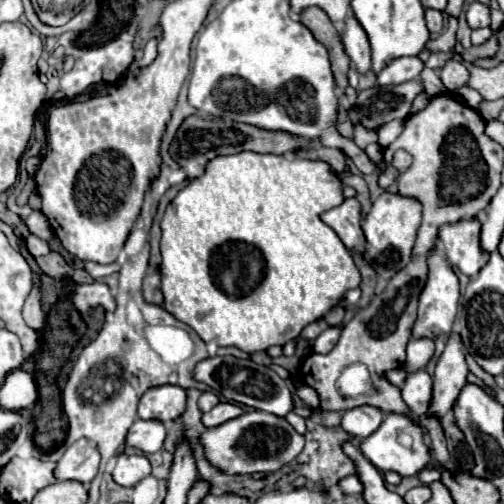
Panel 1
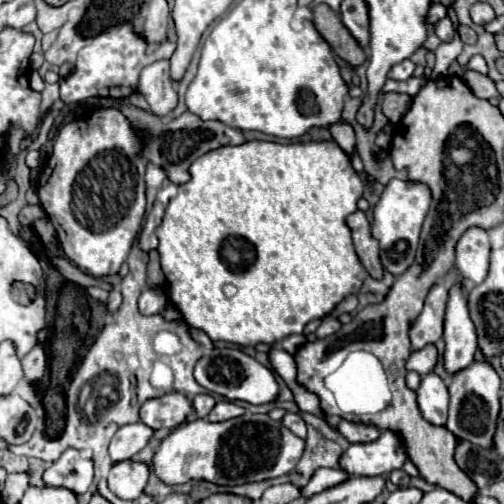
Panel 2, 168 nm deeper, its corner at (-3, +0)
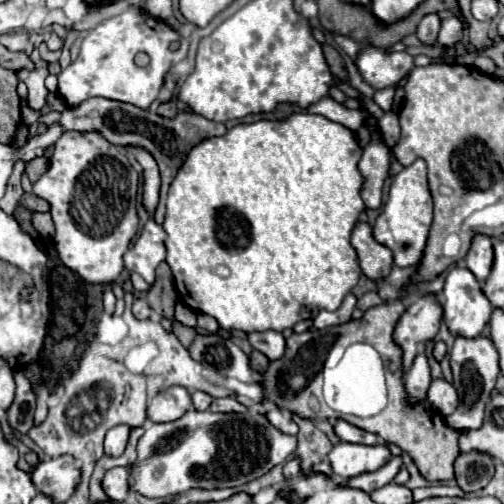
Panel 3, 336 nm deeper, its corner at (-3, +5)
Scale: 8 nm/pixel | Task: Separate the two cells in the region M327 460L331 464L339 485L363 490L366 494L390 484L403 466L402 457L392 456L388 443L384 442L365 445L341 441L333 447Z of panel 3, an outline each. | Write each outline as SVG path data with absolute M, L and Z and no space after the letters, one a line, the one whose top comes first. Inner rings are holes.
M339 442L328 454L334 475L340 479L353 478L365 472L375 472L392 457L388 443L375 445Z
M392 456L391 459L387 461L387 464L384 464L379 470L375 470L375 472L365 472L358 476L354 476L353 478L337 478L337 483L341 486L363 490L366 494L370 494L370 492L374 492L378 488L390 484L402 466L402 457Z

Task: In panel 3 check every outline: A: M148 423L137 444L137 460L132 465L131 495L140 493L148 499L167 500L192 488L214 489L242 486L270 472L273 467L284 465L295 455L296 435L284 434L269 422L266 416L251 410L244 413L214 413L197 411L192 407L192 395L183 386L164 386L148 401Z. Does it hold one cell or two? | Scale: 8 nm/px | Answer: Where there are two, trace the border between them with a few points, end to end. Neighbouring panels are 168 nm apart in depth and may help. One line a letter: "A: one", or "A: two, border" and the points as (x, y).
A: two, border (192, 408), (173, 421), (148, 421)

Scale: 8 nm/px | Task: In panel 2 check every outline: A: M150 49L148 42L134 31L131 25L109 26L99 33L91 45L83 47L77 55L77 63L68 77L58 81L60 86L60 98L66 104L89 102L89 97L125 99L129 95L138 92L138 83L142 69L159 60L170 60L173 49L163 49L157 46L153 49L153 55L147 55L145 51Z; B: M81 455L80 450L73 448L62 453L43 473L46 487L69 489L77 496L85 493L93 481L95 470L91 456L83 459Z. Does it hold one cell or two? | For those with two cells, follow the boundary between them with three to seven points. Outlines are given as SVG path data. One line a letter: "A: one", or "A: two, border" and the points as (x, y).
A: one
B: one

